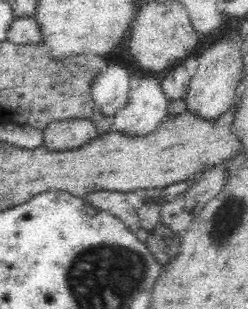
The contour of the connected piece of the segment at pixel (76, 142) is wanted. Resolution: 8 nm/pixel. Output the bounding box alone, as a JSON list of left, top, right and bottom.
[43,119,98,152]

